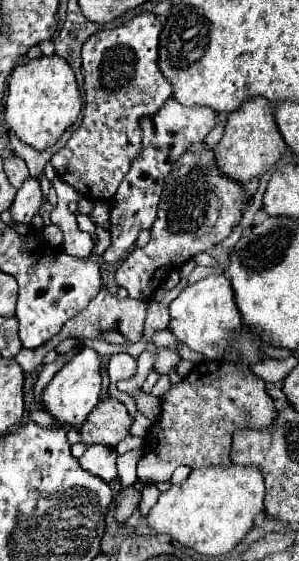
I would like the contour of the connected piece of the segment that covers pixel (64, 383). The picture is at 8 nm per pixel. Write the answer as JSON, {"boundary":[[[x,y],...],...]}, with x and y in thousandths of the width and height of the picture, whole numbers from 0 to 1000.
{"boundary":[[[281,619],[268,629],[254,629],[167,679],[167,686],[140,701],[147,729],[187,743],[187,754],[247,761],[288,750],[308,725],[328,722],[341,701],[341,643],[334,629],[321,622]]]}

